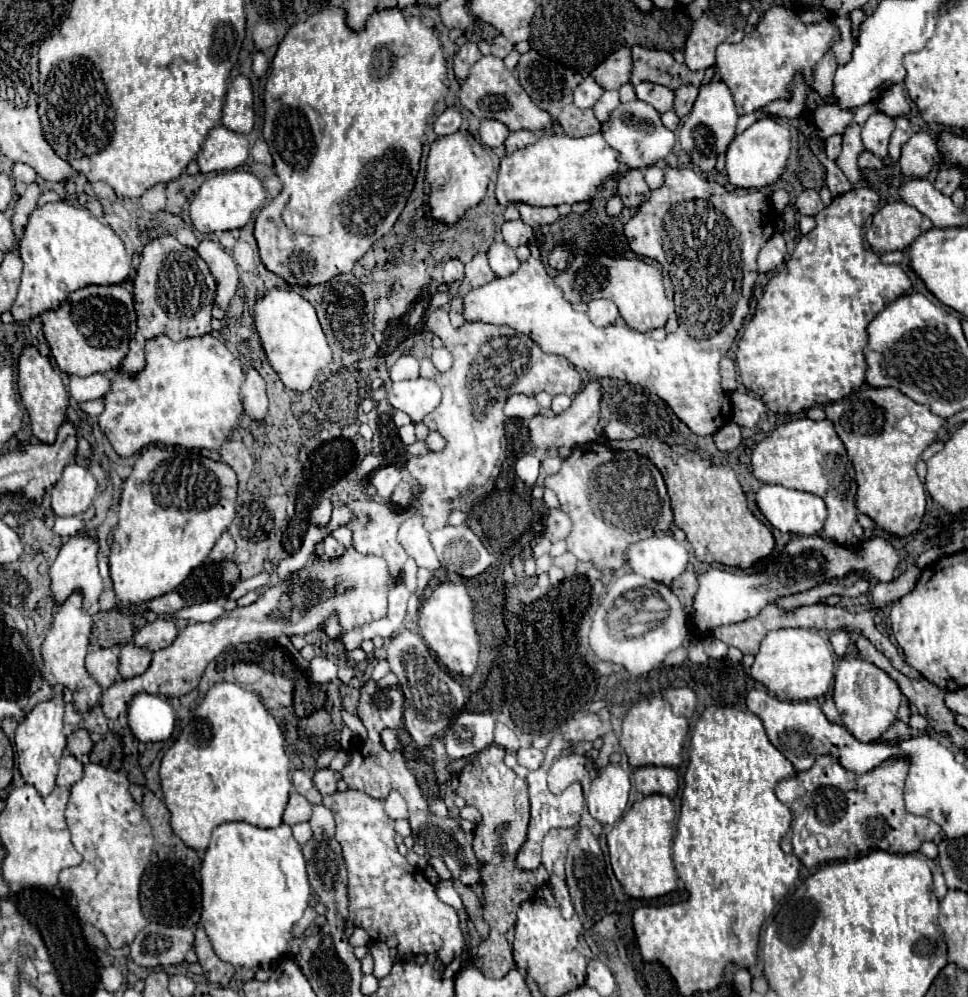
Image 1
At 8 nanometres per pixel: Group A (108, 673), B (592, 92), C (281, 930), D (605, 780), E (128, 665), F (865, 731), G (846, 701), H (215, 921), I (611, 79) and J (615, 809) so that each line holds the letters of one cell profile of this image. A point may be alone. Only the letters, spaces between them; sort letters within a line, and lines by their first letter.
A
B
C H
D J
E
F G
I

